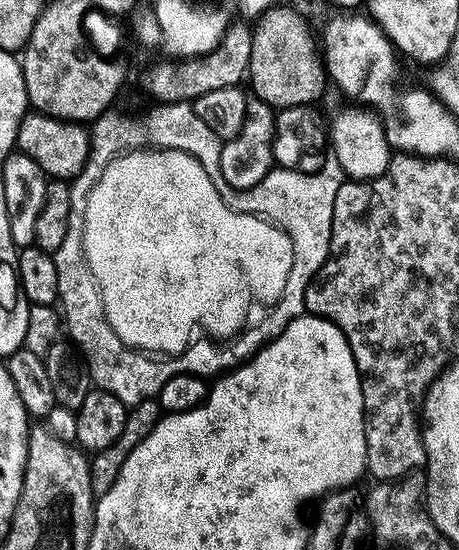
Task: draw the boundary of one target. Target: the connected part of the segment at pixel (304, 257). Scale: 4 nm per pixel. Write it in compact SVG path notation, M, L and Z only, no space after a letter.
M108 110L102 112L97 119L90 125L89 135L91 138L91 149L89 150L89 158L85 162L85 166L81 170L81 174L77 174L74 180L70 181L71 185L71 201L69 202L69 231L65 234L65 238L61 241L61 246L57 246L57 250L53 254L55 257L55 265L57 266L57 301L58 311L61 313L62 323L65 325L65 332L69 337L70 343L77 349L78 355L87 366L87 372L91 376L91 383L94 387L105 390L109 394L113 394L117 398L121 398L121 402L128 406L140 404L142 400L150 400L158 397L161 386L165 386L165 382L169 382L169 378L174 376L202 376L204 378L215 378L220 374L226 374L239 367L240 364L246 364L256 352L262 350L270 340L276 340L278 336L285 330L285 326L289 326L289 322L293 322L297 317L304 315L305 309L303 299L307 293L310 282L307 276L314 278L321 270L319 260L325 263L327 260L323 256L323 252L328 255L331 252L331 243L327 241L327 212L323 212L323 220L319 220L319 244L299 244L299 264L295 264L295 272L289 270L291 280L285 278L285 290L281 294L281 298L270 309L271 312L264 318L260 324L252 323L250 327L239 333L230 341L231 348L218 348L216 341L211 338L196 339L188 344L184 352L172 355L170 358L156 358L154 355L146 352L138 351L129 347L125 342L121 342L121 338L117 338L117 334L113 330L113 326L109 326L109 322L105 318L105 310L101 302L101 294L97 282L93 278L93 274L87 265L85 258L85 250L83 249L83 211L87 205L87 195L93 190L93 186L101 178L101 174L105 170L105 166L109 161L114 160L116 156L131 150L131 114L124 112L115 112L116 110Z

